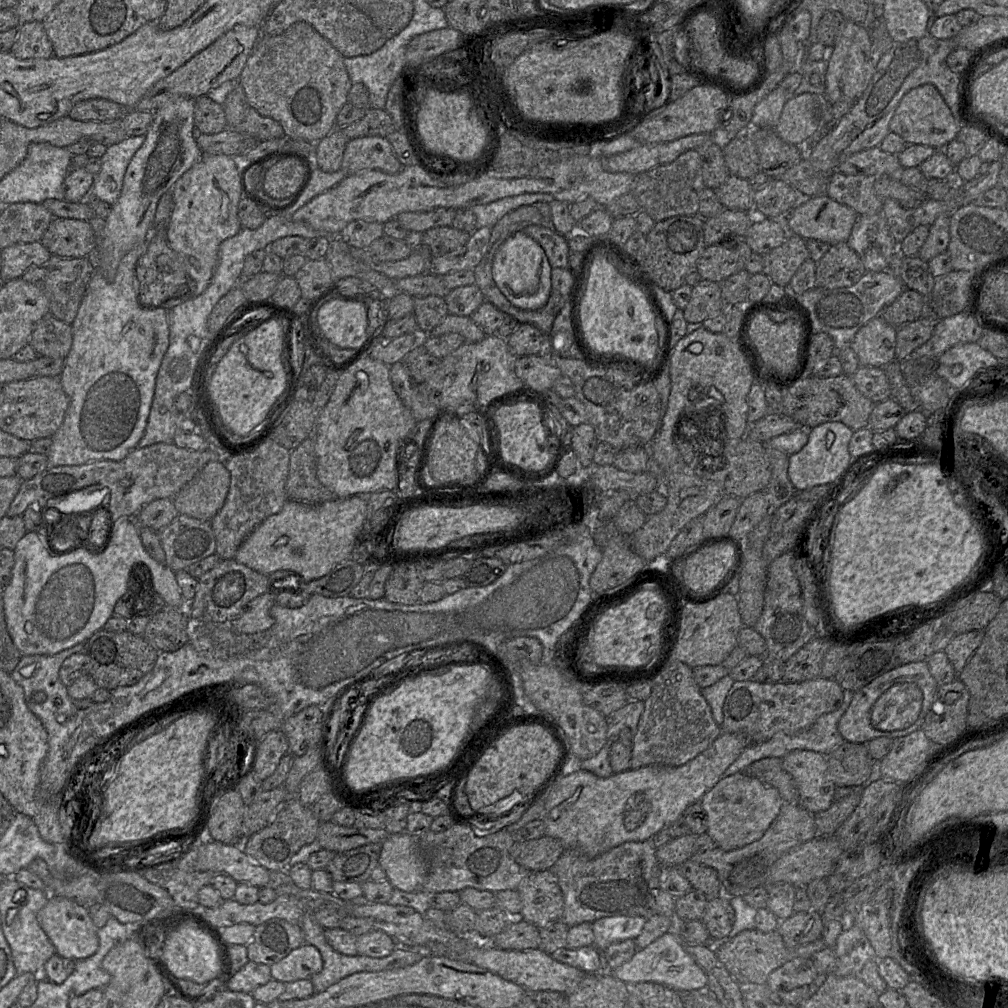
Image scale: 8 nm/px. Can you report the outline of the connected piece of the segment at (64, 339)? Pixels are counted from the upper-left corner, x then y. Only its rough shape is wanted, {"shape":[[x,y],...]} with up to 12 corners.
{"shape":[[47,315],[29,344],[38,356],[66,359],[72,325]]}

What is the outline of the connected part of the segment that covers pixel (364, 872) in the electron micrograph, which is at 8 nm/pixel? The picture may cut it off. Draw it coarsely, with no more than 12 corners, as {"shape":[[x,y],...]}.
{"shape":[[382,843],[336,852],[333,881],[362,884],[379,865]]}

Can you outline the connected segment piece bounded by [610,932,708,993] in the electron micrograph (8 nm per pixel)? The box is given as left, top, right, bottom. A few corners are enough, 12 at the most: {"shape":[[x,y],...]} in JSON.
{"shape":[[670,932],[610,973],[629,986],[706,990],[705,972]]}

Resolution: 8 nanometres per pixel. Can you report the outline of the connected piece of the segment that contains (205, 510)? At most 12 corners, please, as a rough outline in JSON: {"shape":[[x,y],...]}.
{"shape":[[223,459],[174,497],[179,514],[210,521],[230,486]]}

